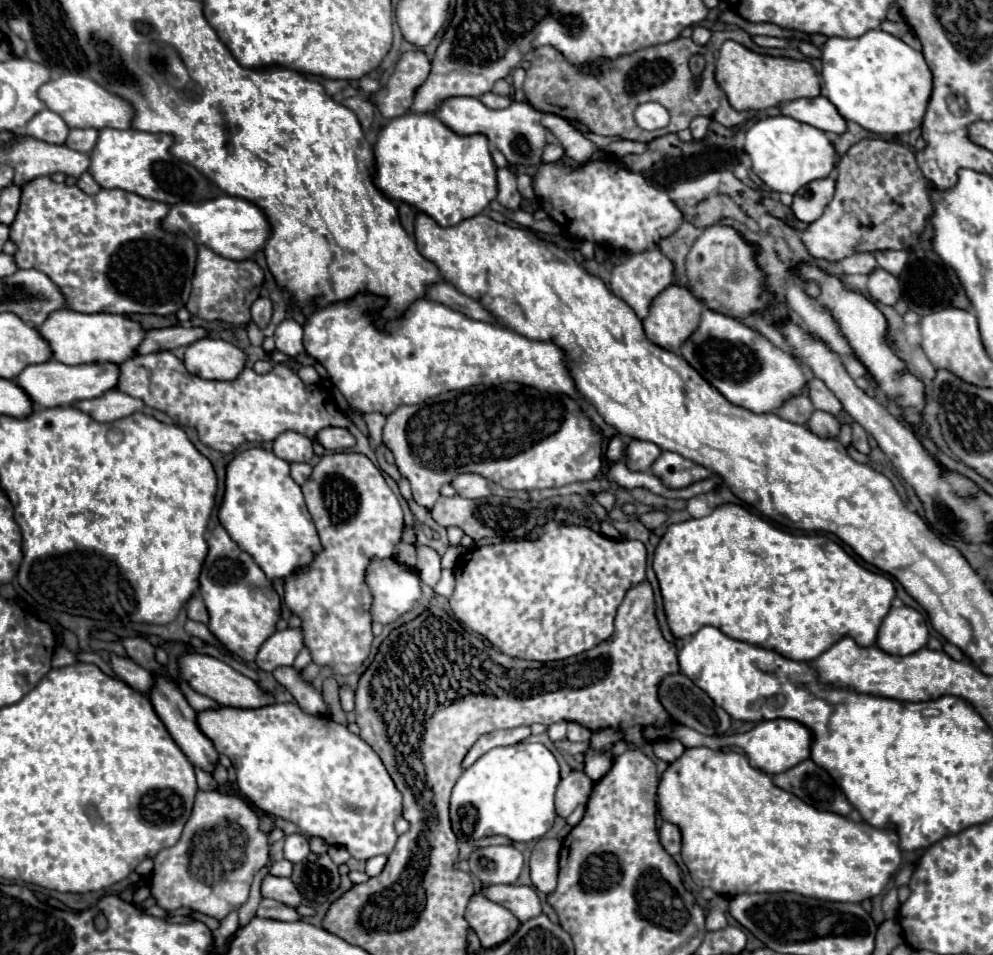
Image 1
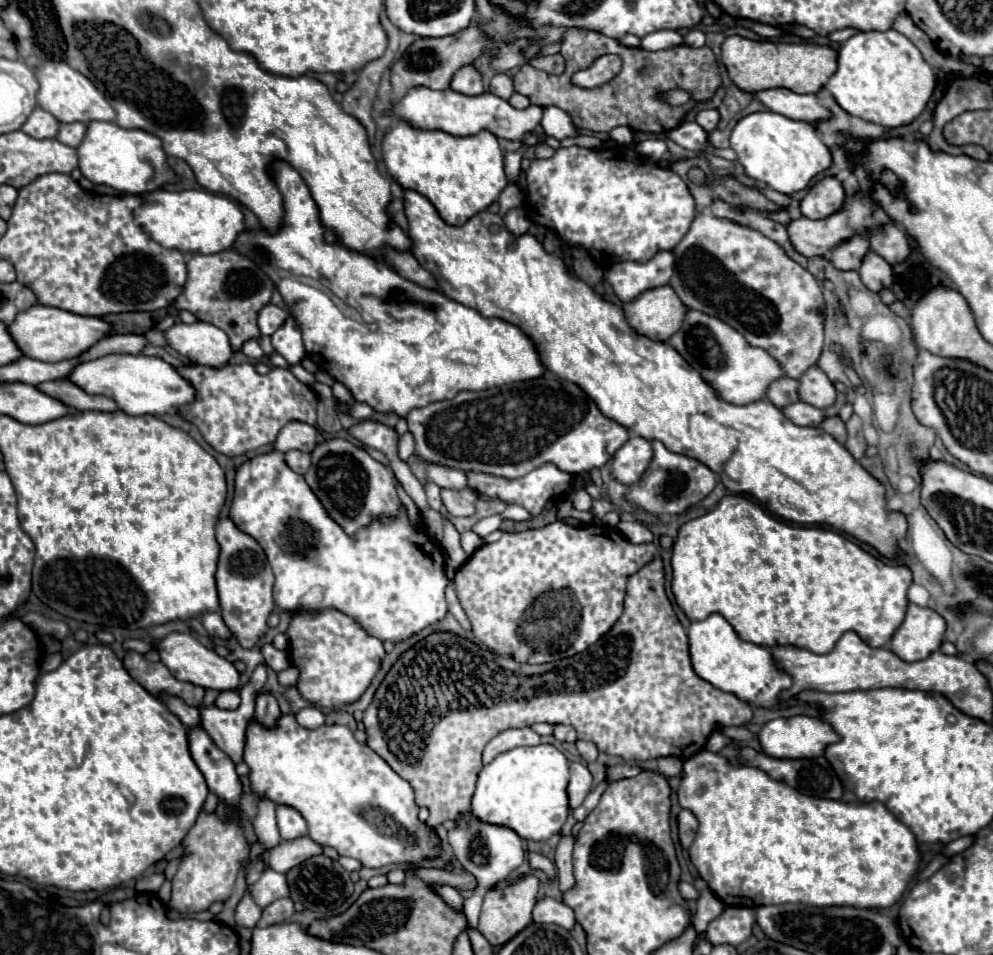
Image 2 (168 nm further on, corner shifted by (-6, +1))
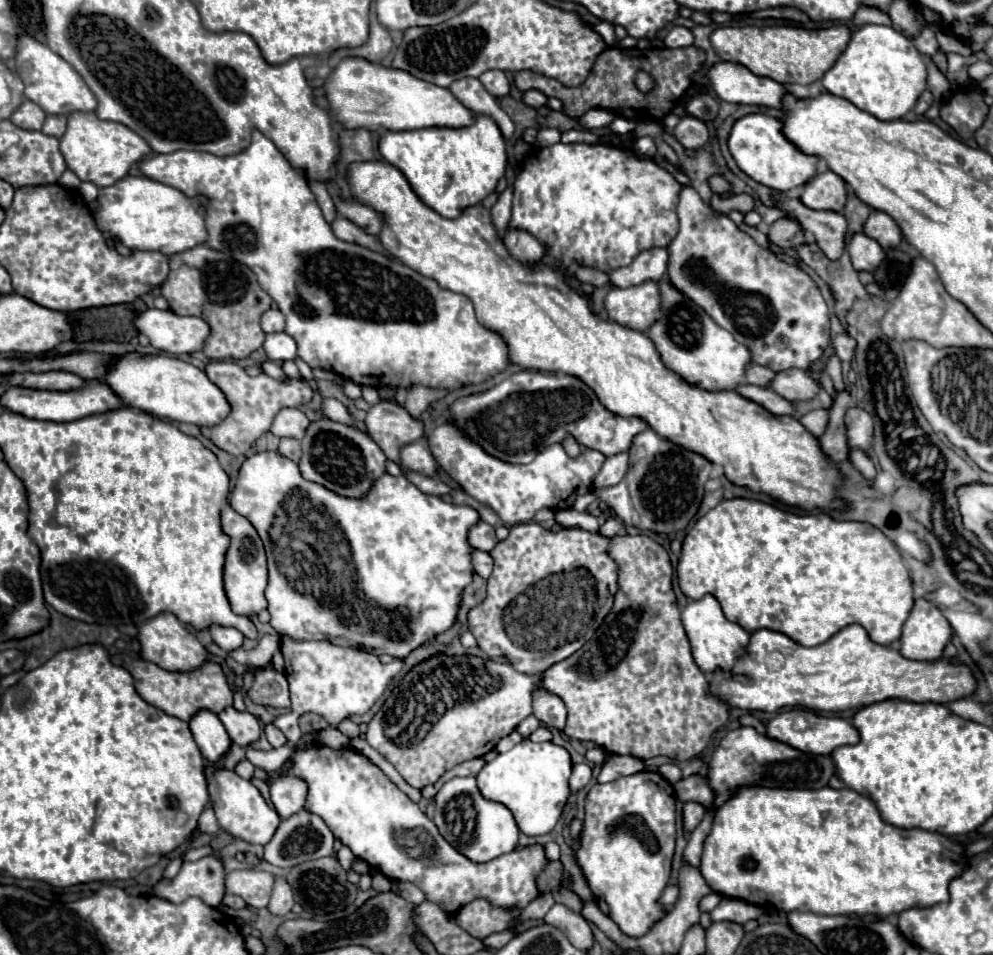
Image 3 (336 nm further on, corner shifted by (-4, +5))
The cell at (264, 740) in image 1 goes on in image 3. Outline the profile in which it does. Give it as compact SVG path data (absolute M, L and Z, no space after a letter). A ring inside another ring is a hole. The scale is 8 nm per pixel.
M314 743L314 745L310 745L308 749L302 749L302 751L292 753L292 755L290 755L290 763L292 763L292 767L288 767L288 769L284 771L284 775L288 775L288 777L304 777L304 781L308 781L308 797L306 797L306 805L304 805L304 809L308 809L308 813L314 813L314 815L322 817L324 823L332 829L332 835L334 835L338 841L342 841L342 845L350 847L350 851L352 851L358 859L366 861L366 863L372 865L372 867L378 867L378 869L380 869L386 877L390 877L390 879L402 879L402 881L412 881L412 883L416 883L420 889L424 889L428 901L438 903L444 911L456 913L460 907L464 907L466 903L470 903L470 901L474 901L474 899L478 899L478 897L490 899L494 905L500 905L500 907L522 907L522 909L524 909L534 897L538 897L538 889L536 889L534 879L536 879L536 875L538 875L538 873L546 867L546 863L548 863L546 857L544 857L544 849L542 849L540 845L532 845L532 847L526 847L526 849L522 849L522 851L512 851L512 853L502 855L502 857L496 857L496 859L492 859L492 861L488 861L488 863L472 863L468 857L464 857L462 853L458 853L458 851L440 835L440 831L438 831L436 825L426 817L426 813L424 813L404 791L400 791L398 785L394 785L394 783L384 775L384 771L382 771L380 767L376 767L366 755L362 755L362 753L354 751L354 749L340 749L340 751L338 751L338 749L330 749L330 747L322 745L322 743Z

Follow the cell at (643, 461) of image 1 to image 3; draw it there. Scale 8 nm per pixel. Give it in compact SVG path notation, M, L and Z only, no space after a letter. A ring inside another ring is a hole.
M628 451L606 457L602 469L594 477L594 489L604 489L604 487L612 487L620 483L626 471L628 471Z

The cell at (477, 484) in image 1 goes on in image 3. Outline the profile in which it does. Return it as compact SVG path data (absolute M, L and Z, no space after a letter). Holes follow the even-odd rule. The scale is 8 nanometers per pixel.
M416 441L416 443L406 445L402 449L400 457L402 457L402 465L410 471L418 471L426 477L436 477L438 475L438 463L432 457L432 453L430 453L430 449L426 447L424 441Z

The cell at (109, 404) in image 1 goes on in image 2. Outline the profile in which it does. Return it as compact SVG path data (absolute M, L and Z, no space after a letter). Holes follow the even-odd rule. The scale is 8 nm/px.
M54 379L54 381L46 381L38 385L40 391L44 391L46 395L62 401L64 405L76 409L76 411L116 411L116 403L110 401L104 395L88 395L86 391L82 391L78 385L74 385L70 379Z

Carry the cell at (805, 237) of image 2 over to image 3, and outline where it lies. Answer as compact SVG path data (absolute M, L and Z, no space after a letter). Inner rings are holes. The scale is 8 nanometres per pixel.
M792 217L778 219L774 225L770 225L768 237L770 237L770 241L774 241L782 249L806 243L806 237L804 237L804 231L802 231L800 223Z

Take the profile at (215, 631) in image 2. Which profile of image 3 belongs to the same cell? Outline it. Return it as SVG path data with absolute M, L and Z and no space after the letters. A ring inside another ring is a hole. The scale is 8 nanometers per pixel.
M214 623L214 625L208 627L208 631L210 631L214 643L218 647L222 647L224 651L238 649L242 645L242 641L244 641L244 635L238 629L234 629L234 627L222 627L222 625Z

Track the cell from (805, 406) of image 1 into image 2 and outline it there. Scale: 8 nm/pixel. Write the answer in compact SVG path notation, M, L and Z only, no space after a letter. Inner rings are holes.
M782 375L780 379L770 383L770 387L766 389L766 399L776 407L784 407L788 403L798 401L798 381Z

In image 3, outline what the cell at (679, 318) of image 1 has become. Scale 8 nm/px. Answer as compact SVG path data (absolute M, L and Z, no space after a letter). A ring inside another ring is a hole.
M644 281L640 285L612 291L604 299L608 317L618 325L634 331L648 331L656 321L660 321L660 289L654 281Z

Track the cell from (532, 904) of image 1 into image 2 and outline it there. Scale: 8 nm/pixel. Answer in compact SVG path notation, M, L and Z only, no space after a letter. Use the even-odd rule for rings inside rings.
M550 897L536 903L532 917L534 917L536 923L554 923L554 925L560 925L568 931L572 931L574 925L576 925L574 911L566 903L554 901Z

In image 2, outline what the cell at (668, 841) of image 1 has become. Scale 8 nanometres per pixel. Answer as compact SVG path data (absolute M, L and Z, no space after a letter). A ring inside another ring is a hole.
M682 809L678 815L678 833L680 833L680 843L684 849L688 849L690 843L694 841L696 829L698 829L698 819L694 817L694 813L688 809Z

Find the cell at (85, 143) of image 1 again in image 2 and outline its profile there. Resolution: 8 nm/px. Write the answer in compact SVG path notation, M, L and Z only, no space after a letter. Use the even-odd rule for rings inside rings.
M62 123L60 129L58 129L58 135L56 139L64 145L70 145L70 147L78 147L82 137L84 137L84 131L86 131L86 125L84 123Z

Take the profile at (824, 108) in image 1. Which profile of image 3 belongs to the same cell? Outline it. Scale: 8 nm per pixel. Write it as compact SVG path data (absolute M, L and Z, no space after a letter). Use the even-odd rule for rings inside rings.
M718 63L708 75L716 95L722 101L780 109L780 97L784 97L786 89L782 83L768 77L758 77L746 67L734 63Z

